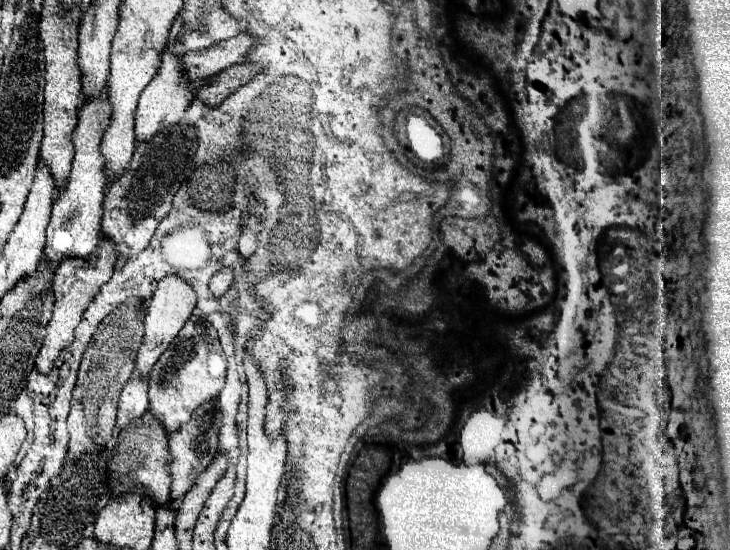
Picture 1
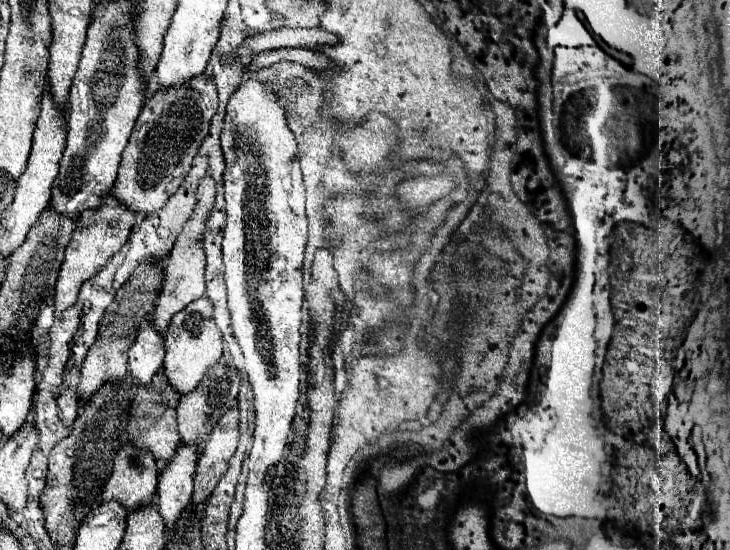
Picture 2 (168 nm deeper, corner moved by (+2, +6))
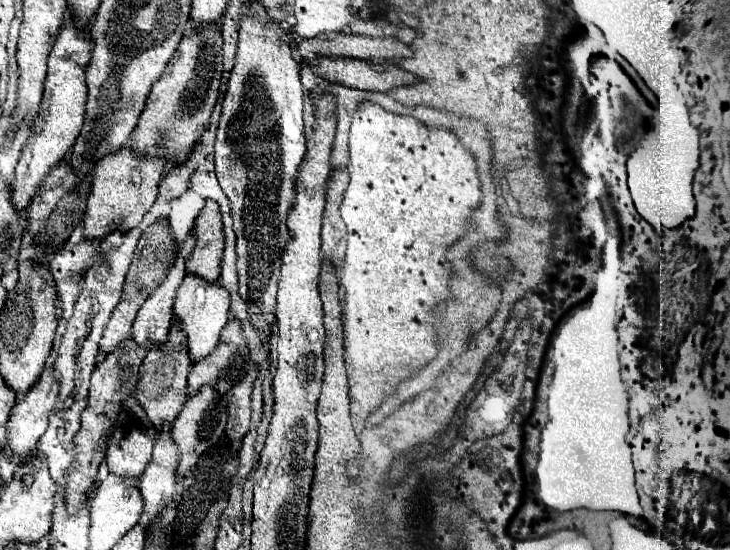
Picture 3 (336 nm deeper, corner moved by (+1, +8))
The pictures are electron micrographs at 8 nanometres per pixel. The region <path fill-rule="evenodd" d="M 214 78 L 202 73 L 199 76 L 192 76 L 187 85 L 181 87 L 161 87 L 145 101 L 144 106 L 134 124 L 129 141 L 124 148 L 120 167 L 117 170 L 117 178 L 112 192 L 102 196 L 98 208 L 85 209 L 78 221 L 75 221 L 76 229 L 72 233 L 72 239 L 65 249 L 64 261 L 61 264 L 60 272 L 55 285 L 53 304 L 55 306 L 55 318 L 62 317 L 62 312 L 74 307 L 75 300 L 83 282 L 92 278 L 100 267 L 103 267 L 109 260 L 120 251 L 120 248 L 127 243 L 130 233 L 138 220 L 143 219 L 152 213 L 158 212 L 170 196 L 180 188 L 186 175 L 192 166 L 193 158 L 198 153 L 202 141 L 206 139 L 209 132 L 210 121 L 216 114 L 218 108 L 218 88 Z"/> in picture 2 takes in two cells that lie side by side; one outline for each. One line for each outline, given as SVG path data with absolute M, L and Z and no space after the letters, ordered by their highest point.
M202 73L192 76L187 85L161 87L145 101L124 148L112 191L120 203L131 206L138 220L158 212L186 179L219 106L214 82Z
M107 192L107 195L102 196L98 208L88 208L80 214L78 221L75 221L76 229L72 233L72 239L66 246L64 261L55 285L53 304L56 319L62 317L62 312L68 308L74 307L82 283L92 278L96 271L108 263L114 254L127 243L137 221L137 214L132 211L131 206L120 203L118 197L112 192Z

